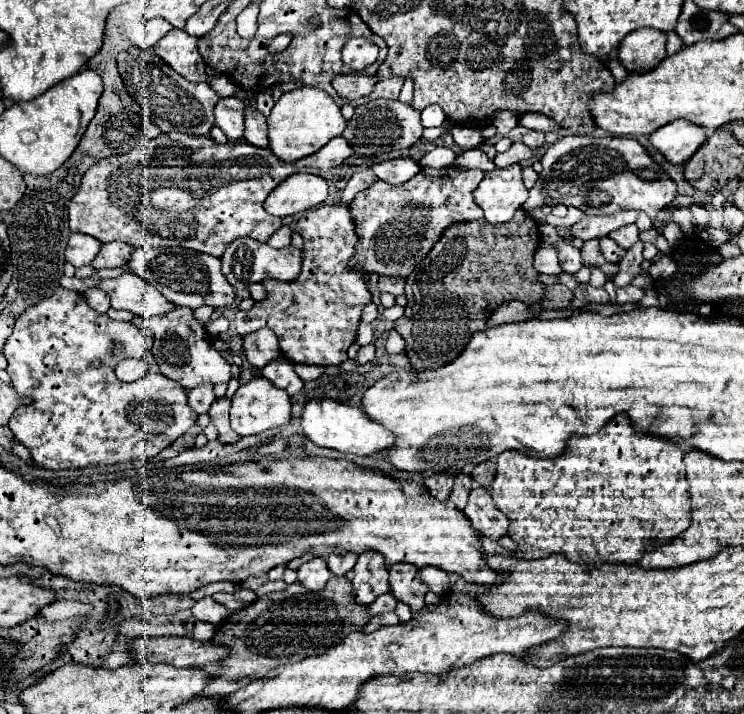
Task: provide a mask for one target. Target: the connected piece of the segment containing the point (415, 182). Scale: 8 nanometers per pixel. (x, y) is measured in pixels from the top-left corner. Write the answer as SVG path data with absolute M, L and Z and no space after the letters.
M453 166L423 168L401 186L389 186L377 180L373 186L359 192L349 204L355 234L359 238L355 254L349 260L349 270L407 278L451 224L471 222L483 216L473 200L473 190L483 174L481 170L459 170Z

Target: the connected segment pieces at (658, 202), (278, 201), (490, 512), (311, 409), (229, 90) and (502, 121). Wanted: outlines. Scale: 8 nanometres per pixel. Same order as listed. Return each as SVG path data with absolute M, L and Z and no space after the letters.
M567 136L545 152L541 164L543 172L537 184L529 190L529 198L523 206L527 212L533 212L545 204L565 204L585 210L585 214L639 210L653 218L677 196L677 186L669 174L633 138Z
M293 174L267 196L263 206L271 216L285 218L315 208L325 202L325 198L327 180L313 174Z
M485 502L483 506L477 506L477 510L471 504L469 510L465 510L465 514L467 514L473 530L479 532L479 536L485 536L485 538L491 538L491 540L499 540L501 536L507 534L509 520L493 504L489 506Z
M309 400L303 406L301 426L305 436L323 448L333 448L343 454L355 456L371 456L375 452L383 452L395 446L395 436L391 430L379 426L377 422L369 420L367 414L359 408L335 402L335 400Z
M219 74L217 78L210 82L210 85L222 98L233 96L238 88L237 84L231 81L225 74Z
M499 112L495 118L493 118L493 124L499 132L503 132L503 136L507 136L507 132L511 132L515 126L517 126L517 118L511 114L511 112Z

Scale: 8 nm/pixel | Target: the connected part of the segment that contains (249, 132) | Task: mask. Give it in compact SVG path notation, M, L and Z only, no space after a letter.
M247 94L247 100L245 100L245 142L251 146L269 148L267 118L259 110L253 110L247 104L251 98L253 98L253 94Z

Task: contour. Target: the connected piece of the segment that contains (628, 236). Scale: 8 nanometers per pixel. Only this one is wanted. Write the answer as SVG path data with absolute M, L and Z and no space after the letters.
M629 224L629 226L623 226L623 228L619 228L619 230L613 230L613 232L609 234L609 238L615 240L621 248L629 250L629 248L639 240L639 230L637 230L635 224Z

